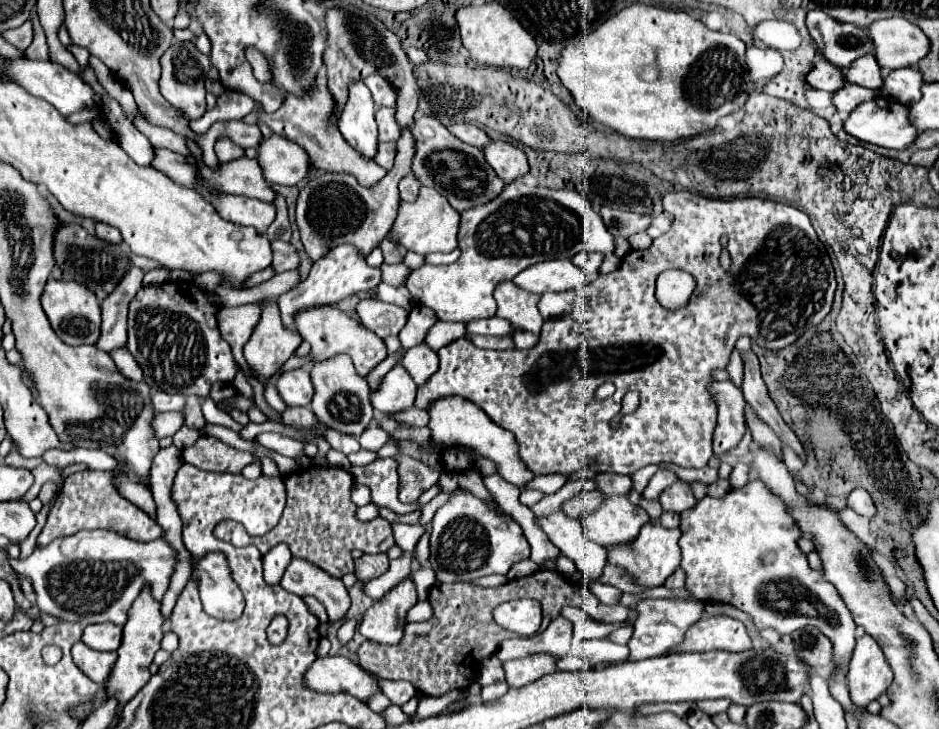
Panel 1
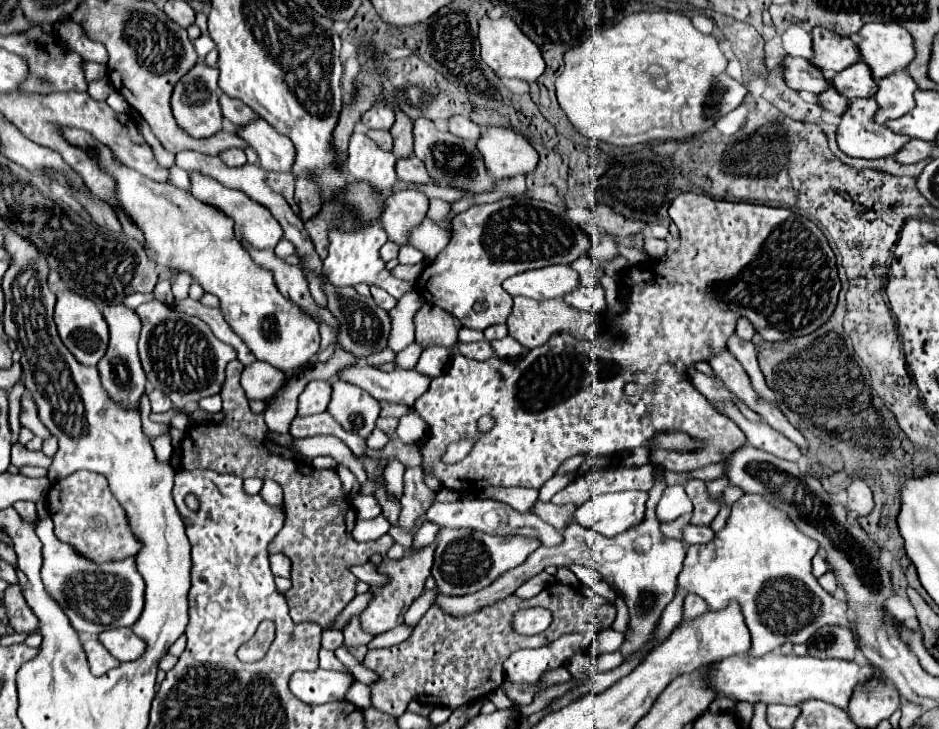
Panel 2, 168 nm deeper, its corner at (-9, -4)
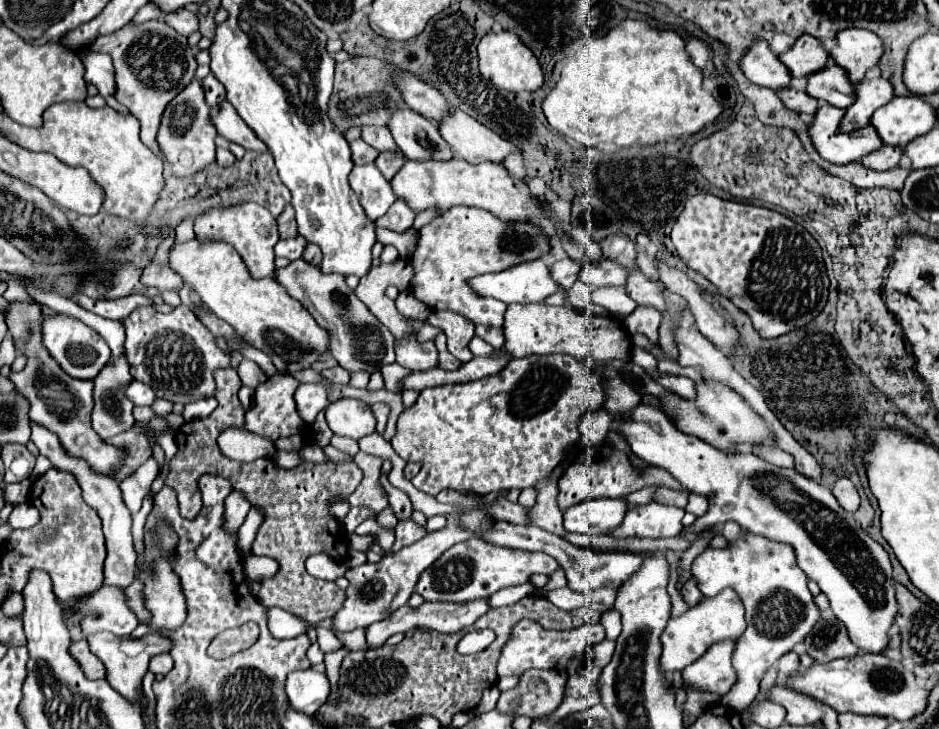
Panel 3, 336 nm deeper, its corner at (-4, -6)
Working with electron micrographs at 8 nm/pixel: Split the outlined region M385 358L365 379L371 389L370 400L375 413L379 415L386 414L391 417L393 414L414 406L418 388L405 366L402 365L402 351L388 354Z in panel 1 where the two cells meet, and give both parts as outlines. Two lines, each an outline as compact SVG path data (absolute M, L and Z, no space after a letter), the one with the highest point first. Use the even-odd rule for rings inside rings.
M402 351L394 354L388 354L385 358L386 359L381 361L381 363L379 363L379 365L377 365L377 367L375 367L375 369L365 378L371 390L376 390L380 386L380 383L387 372L389 373L389 371L393 369L398 362L401 362Z
M398 362L387 372L380 386L371 390L370 400L375 413L387 416L405 411L414 406L418 388L409 372Z

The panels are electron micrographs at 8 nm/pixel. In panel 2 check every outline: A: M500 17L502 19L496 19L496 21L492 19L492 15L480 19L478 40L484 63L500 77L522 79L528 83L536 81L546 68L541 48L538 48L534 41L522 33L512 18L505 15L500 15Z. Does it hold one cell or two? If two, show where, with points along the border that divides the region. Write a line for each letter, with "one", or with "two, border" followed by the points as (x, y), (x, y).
A: one

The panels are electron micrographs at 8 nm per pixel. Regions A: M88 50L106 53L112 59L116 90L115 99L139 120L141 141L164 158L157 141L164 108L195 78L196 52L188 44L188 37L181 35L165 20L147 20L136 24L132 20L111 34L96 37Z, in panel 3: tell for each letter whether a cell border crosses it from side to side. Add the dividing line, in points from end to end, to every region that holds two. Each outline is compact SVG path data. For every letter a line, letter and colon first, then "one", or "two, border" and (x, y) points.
A: one

